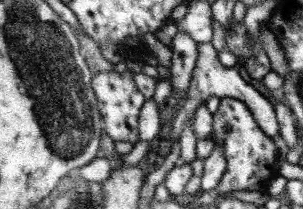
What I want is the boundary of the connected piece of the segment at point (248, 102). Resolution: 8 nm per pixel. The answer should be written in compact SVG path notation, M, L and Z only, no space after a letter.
M199 43L199 56L187 94L188 96L184 106L173 121L173 140L184 131L188 119L195 119L195 113L199 108L199 105L206 102L206 99L212 97L212 95L215 95L220 99L230 97L240 100L248 107L248 111L251 111L254 114L256 121L270 137L276 137L276 135L281 137L276 106L273 105L274 100L266 98L266 96L260 93L254 85L246 82L246 79L242 79L240 71L234 69L233 65L226 65L222 61L219 52L216 51L216 47L210 43Z

